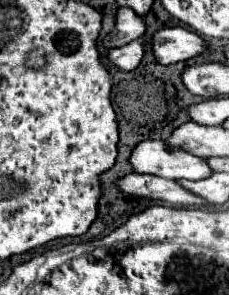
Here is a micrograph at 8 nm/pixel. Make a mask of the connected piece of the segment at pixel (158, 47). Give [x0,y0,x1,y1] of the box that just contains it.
[152,26,206,64]

